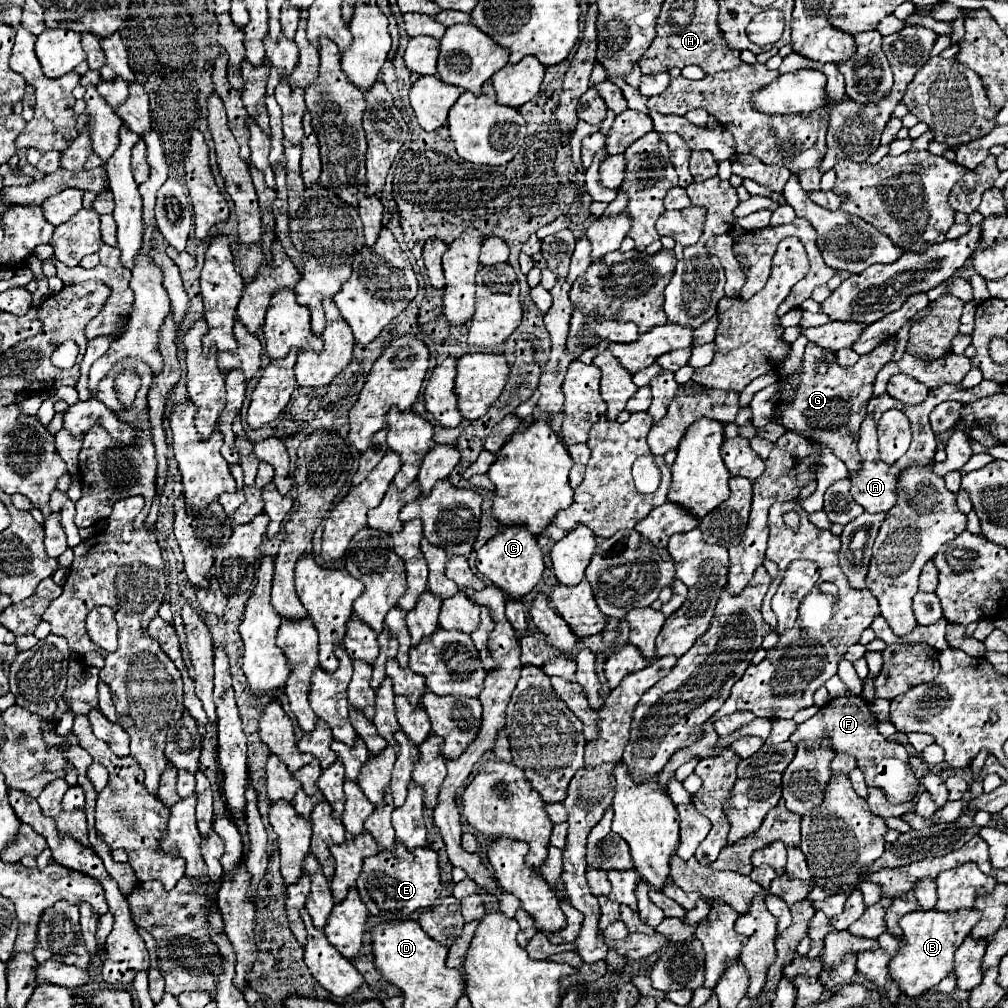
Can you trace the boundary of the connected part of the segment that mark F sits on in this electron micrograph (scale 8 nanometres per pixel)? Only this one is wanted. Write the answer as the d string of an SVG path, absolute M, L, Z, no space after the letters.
M839 697L839 699L831 699L809 721L797 725L797 729L789 737L789 741L793 745L803 743L807 749L811 749L815 743L829 739L833 751L853 755L857 759L857 767L863 771L865 783L869 787L881 787L891 803L911 801L917 793L919 781L915 779L915 775L911 771L907 749L905 749L903 743L887 741L883 735L879 735L877 725L879 725L879 721L867 709L863 699L859 699L859 697Z

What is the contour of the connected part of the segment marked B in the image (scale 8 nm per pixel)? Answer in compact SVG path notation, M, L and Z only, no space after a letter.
M935 909L907 913L899 921L903 929L903 947L889 963L889 977L893 983L899 985L901 993L905 993L907 997L919 997L927 989L935 987L941 979L945 979L951 973L955 949L971 933L979 917L981 913L975 909L957 911L957 913L941 913Z

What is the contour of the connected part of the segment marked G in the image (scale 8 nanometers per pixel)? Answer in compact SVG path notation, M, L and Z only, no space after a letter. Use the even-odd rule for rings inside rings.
M891 337L887 345L875 347L871 353L861 355L859 361L851 367L841 367L837 363L837 357L833 351L823 349L815 343L807 343L805 355L801 361L801 373L799 373L799 385L793 389L789 377L781 377L779 383L783 385L783 395L777 407L781 409L779 417L787 431L797 431L799 435L807 437L809 441L827 445L849 469L849 473L859 469L859 453L857 453L857 439L859 439L859 425L867 413L867 403L873 397L873 381L879 369L891 361L895 353L897 339ZM825 361L829 365L825 375L817 373L817 363Z

